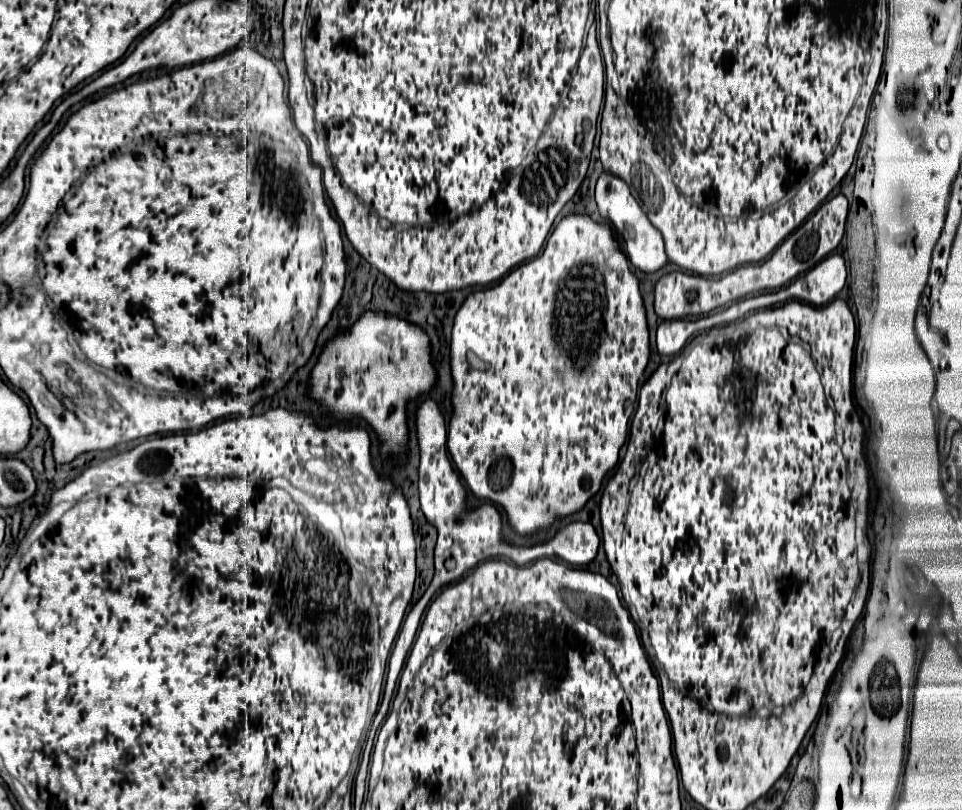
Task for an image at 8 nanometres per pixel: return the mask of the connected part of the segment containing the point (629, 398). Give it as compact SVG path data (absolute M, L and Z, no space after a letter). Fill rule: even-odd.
M586 215L564 217L536 259L522 263L520 267L516 267L512 273L502 278L502 281L489 288L474 291L454 317L452 345L450 345L450 365L454 377L454 393L452 393L454 417L450 419L450 429L448 429L448 451L458 471L462 473L468 489L476 497L500 505L506 511L510 525L520 535L532 535L538 529L550 527L556 517L564 517L582 509L584 503L594 493L598 493L606 473L618 463L618 451L628 437L628 421L636 409L640 377L650 357L646 311L638 289L638 279L628 269L628 259L618 249L612 229L608 225L600 225L592 221ZM602 279L606 287L604 305L602 305Z

